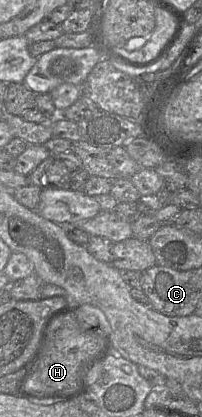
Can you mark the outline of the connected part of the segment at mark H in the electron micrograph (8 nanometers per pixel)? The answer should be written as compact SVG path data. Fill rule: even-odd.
M74 314L57 317L50 324L43 352L31 369L31 374L19 384L19 390L35 396L59 397L74 391L78 386L78 371L83 362L103 347L104 334L79 325Z

